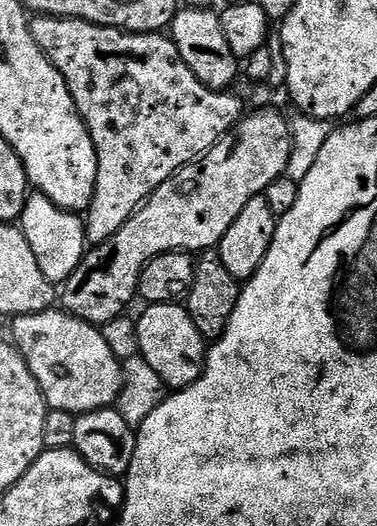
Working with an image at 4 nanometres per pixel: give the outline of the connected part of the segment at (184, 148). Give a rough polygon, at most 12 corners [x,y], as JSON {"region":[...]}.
{"region":[[33,17],[98,152],[89,247],[242,117],[167,33]]}

